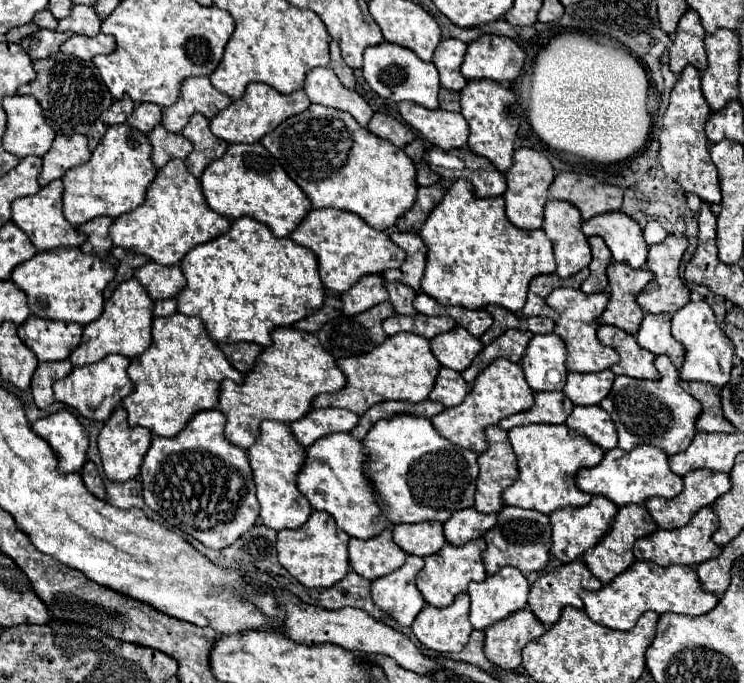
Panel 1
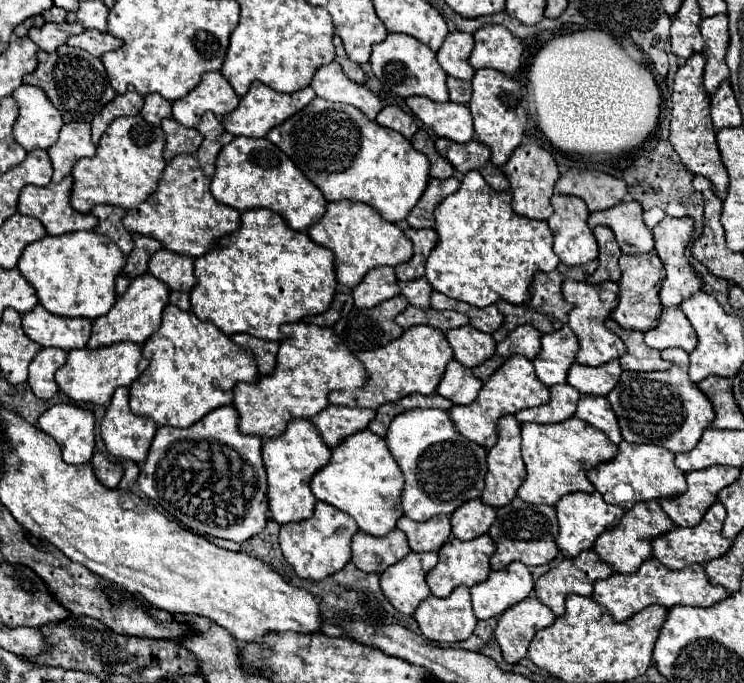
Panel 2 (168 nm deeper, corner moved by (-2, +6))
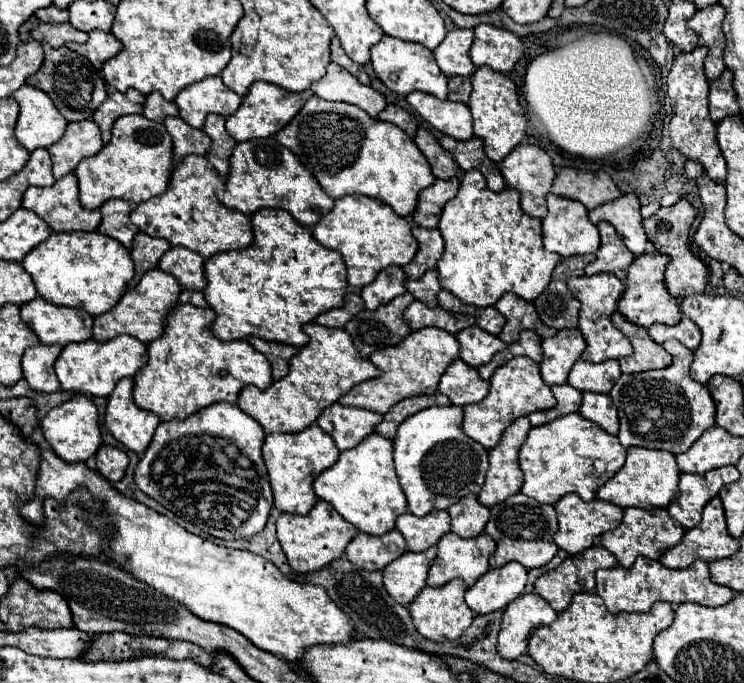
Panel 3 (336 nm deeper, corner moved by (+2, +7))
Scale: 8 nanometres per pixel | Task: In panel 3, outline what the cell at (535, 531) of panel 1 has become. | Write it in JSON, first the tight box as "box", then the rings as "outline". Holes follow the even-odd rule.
{"box":[485,494,557,568],"outline":[[[515,494],[501,504],[491,508],[491,520],[485,526],[485,534],[489,534],[497,542],[495,554],[489,558],[491,568],[501,568],[507,562],[519,562],[525,568],[545,566],[555,554],[557,544],[553,542],[553,534],[557,532],[557,514],[549,504],[541,504],[523,494]]]}

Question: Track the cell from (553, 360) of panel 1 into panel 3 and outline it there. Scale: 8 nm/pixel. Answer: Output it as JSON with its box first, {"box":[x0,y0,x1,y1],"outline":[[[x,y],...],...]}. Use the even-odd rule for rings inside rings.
{"box":[539,328,585,386],"outline":[[[565,328],[559,330],[553,338],[543,340],[543,360],[539,364],[541,378],[553,386],[553,384],[565,384],[567,374],[575,360],[585,350],[583,334],[577,328]]]}

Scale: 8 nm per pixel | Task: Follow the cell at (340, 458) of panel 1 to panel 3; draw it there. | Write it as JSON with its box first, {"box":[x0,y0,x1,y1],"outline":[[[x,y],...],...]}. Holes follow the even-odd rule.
{"box":[313,434,407,536],"outline":[[[369,434],[363,442],[357,444],[357,448],[343,450],[337,462],[315,478],[313,490],[317,498],[335,506],[337,512],[341,512],[341,516],[355,524],[361,532],[371,536],[387,534],[395,528],[397,516],[407,512],[405,494],[395,474],[391,452],[393,442],[379,434]]]}

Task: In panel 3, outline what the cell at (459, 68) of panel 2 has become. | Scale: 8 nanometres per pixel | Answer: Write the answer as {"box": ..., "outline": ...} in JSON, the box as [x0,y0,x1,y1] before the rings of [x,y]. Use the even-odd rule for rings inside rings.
{"box":[433,28,475,76],"outline":[[[455,28],[447,32],[445,40],[433,50],[433,56],[447,76],[471,76],[475,66],[469,58],[469,48],[473,44],[473,30]]]}

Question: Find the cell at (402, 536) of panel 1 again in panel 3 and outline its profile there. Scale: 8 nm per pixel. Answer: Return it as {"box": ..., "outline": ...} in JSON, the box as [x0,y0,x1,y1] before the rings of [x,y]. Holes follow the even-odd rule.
{"box":[397,510,451,552],"outline":[[[435,510],[423,518],[405,512],[397,518],[397,530],[403,534],[411,552],[423,552],[437,546],[439,538],[451,530],[451,520],[447,510]]]}

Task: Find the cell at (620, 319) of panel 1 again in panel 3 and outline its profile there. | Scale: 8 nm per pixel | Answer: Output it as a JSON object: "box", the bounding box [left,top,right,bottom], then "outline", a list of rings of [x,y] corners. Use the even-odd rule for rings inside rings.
{"box":[619,252,681,328],"outline":[[[645,252],[643,256],[637,256],[631,266],[629,274],[625,278],[625,292],[619,300],[619,312],[633,324],[641,328],[649,328],[651,324],[677,324],[681,320],[681,310],[679,310],[679,300],[667,294],[665,282],[663,282],[663,272],[669,262],[669,256],[661,252]]]}

